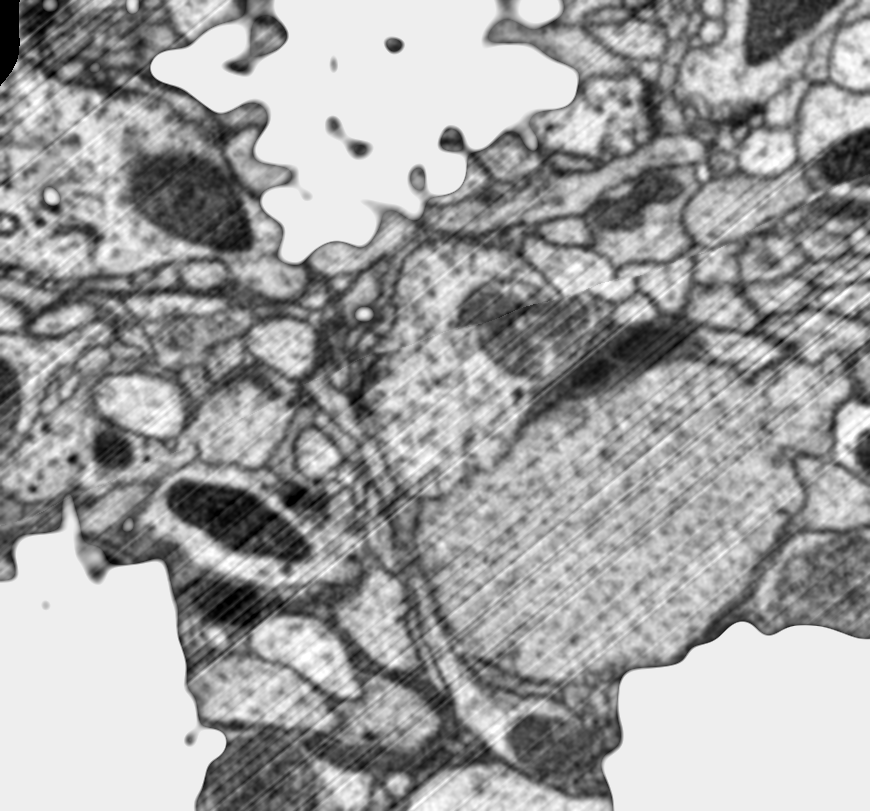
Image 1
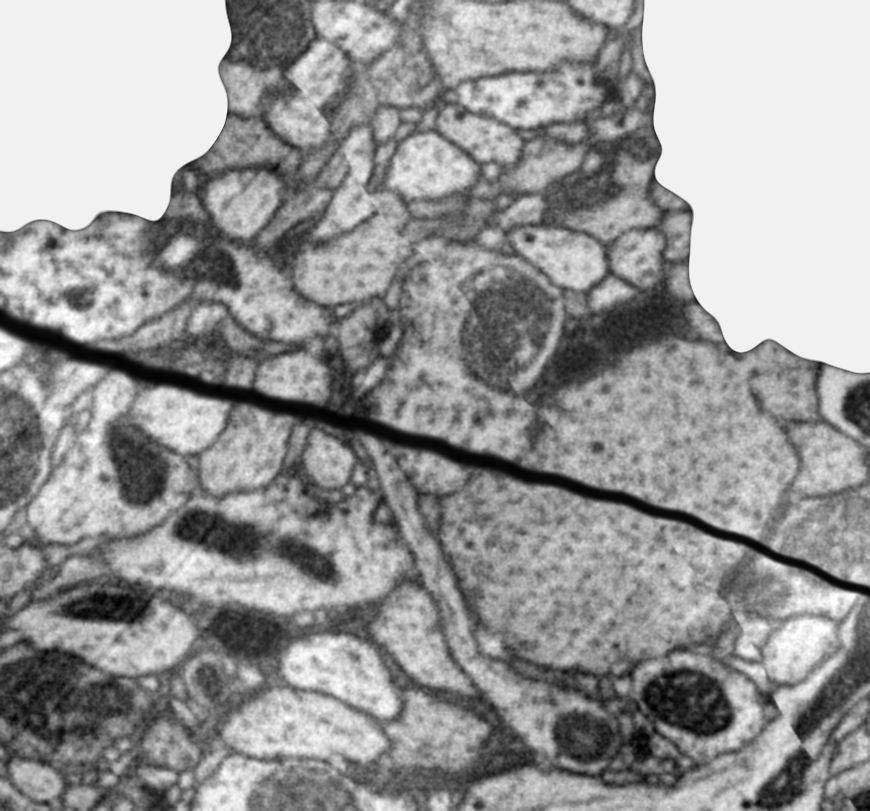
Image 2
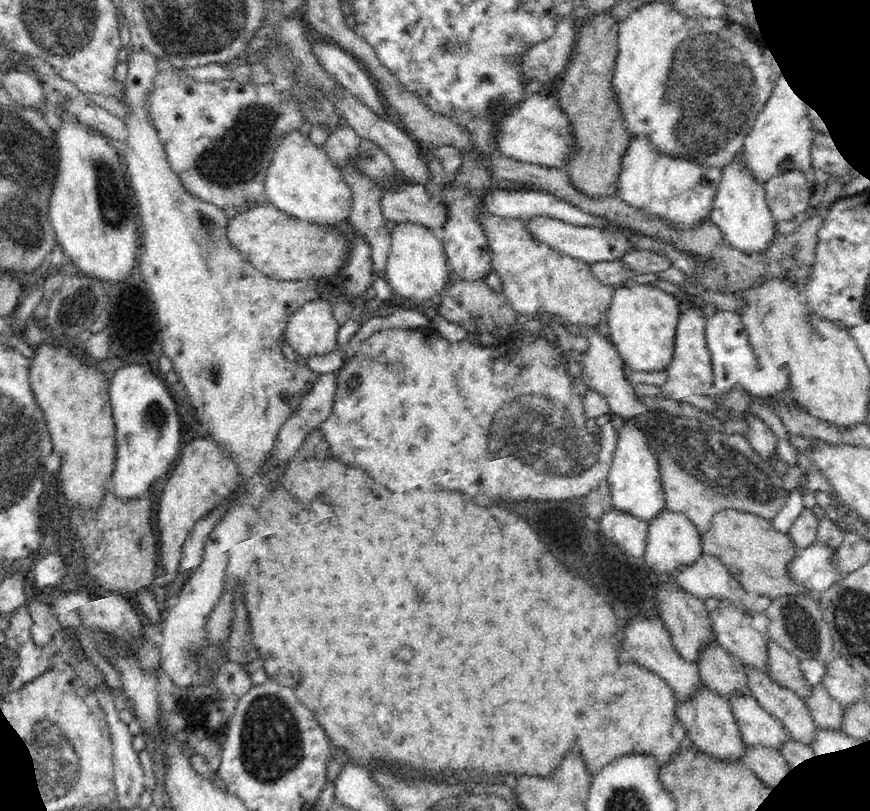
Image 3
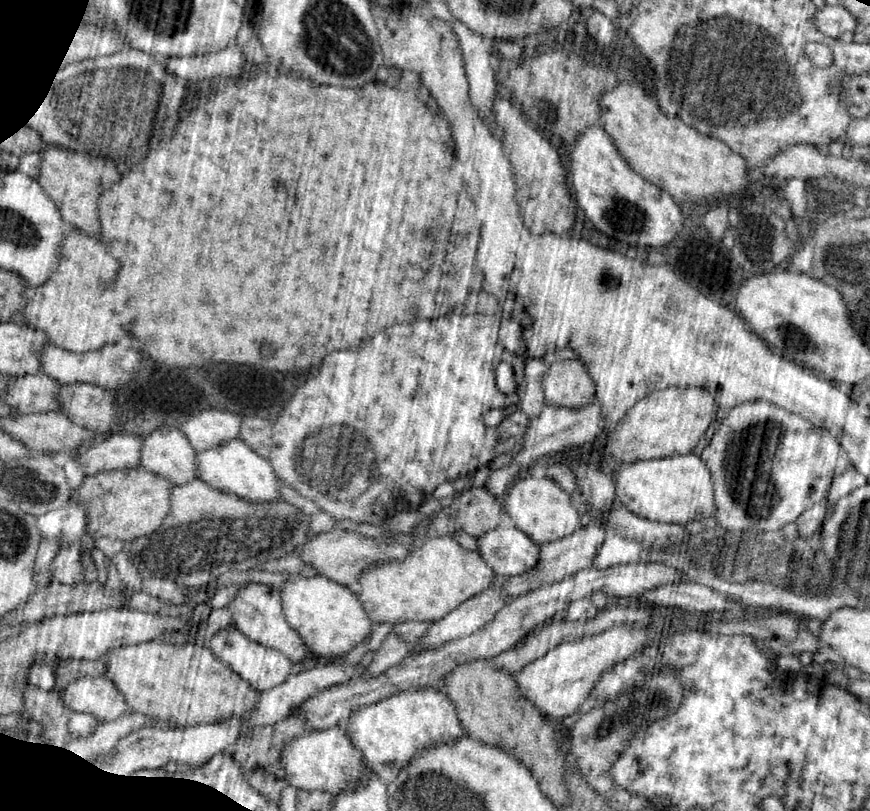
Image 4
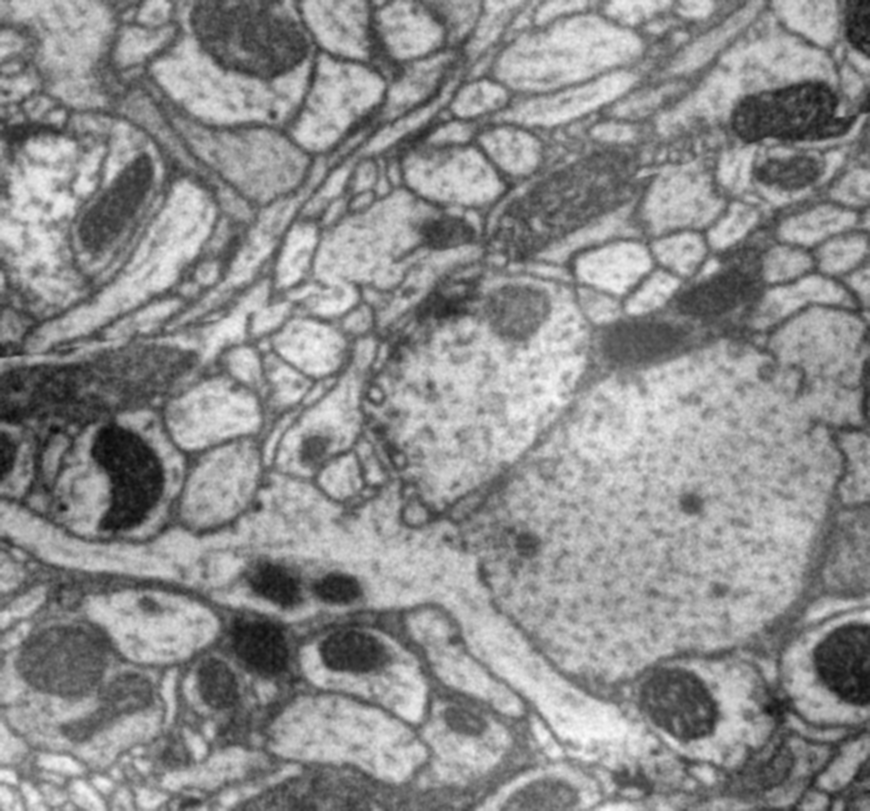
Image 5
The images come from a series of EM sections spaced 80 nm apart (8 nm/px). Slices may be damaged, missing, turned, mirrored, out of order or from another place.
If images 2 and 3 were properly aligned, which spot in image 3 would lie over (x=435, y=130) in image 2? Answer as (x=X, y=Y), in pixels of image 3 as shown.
(x=676, y=308)

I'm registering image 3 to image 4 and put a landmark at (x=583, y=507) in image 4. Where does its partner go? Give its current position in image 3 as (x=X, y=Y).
(x=385, y=234)

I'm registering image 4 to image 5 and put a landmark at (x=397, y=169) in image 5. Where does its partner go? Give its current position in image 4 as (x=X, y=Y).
(x=364, y=636)

